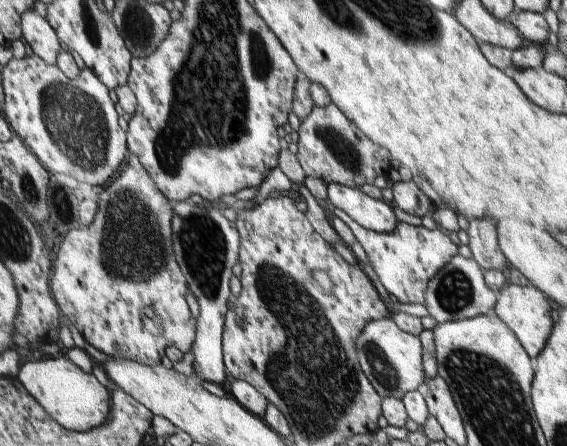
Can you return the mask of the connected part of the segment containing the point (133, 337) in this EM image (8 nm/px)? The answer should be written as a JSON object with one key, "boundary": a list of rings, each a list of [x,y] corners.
{"boundary":[[[125,167],[107,187],[103,187],[103,191],[99,193],[99,201],[97,201],[97,213],[95,213],[95,219],[89,227],[77,227],[77,229],[71,229],[69,233],[65,233],[61,245],[57,247],[57,255],[55,255],[55,261],[53,261],[53,277],[51,277],[51,291],[53,291],[53,297],[57,301],[57,305],[61,307],[61,313],[71,321],[71,325],[81,333],[81,337],[91,343],[95,349],[99,349],[101,353],[105,353],[107,357],[117,357],[117,359],[135,359],[143,365],[157,365],[161,363],[163,355],[165,355],[165,349],[167,347],[177,347],[181,353],[185,351],[191,351],[191,345],[193,345],[193,325],[197,325],[193,319],[193,315],[189,313],[187,305],[185,305],[185,291],[189,289],[187,287],[187,279],[183,275],[183,271],[179,271],[179,263],[175,263],[175,255],[173,255],[173,231],[171,231],[171,217],[173,217],[173,209],[171,209],[171,203],[169,199],[165,199],[165,195],[159,191],[159,187],[155,185],[155,181],[151,179],[151,175],[145,171],[145,169],[131,169],[131,167]]]}

